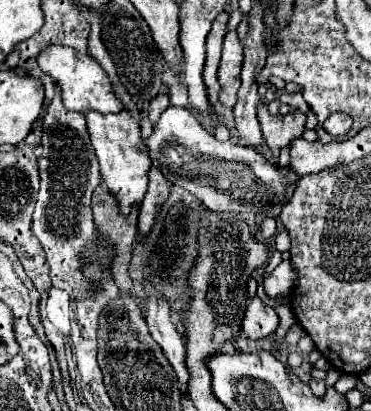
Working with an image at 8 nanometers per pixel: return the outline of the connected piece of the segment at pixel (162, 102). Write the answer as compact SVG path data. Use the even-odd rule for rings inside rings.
M156 97L154 101L150 101L150 121L152 123L156 123L158 121L158 117L160 117L160 113L166 109L170 105L170 101L168 101L168 97Z

